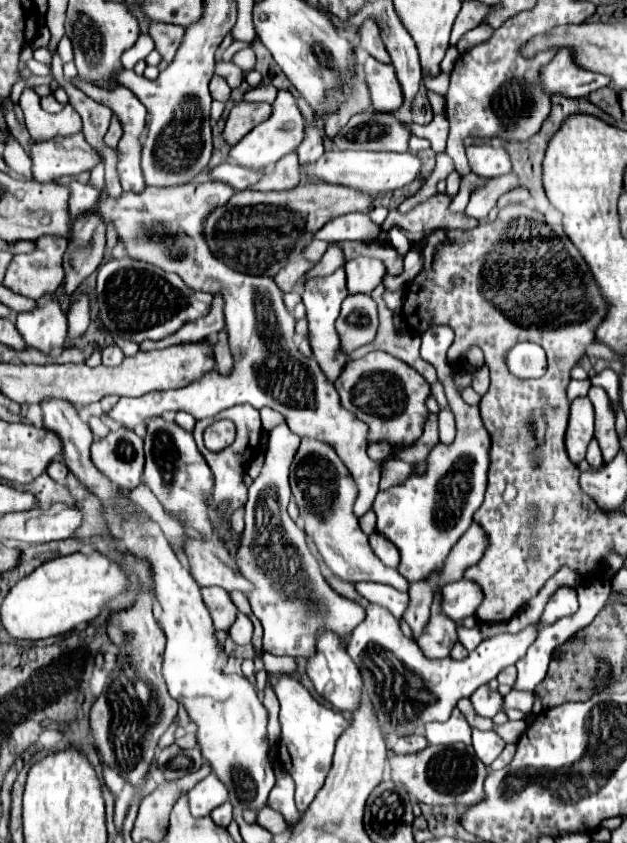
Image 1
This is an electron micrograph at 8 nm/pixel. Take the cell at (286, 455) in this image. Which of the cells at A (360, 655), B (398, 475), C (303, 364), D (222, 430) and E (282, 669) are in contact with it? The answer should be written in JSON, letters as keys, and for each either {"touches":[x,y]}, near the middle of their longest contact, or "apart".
{"A":{"touches":[356,626]},"B":"apart","C":{"touches":[292,430]},"D":"apart","E":{"touches":[281,655]}}

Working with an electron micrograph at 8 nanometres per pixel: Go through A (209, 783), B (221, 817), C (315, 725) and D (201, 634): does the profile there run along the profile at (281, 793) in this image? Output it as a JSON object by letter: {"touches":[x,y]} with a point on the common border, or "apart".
{"A":"apart","B":"apart","C":{"touches":[293,789]},"D":{"touches":[272,787]}}

